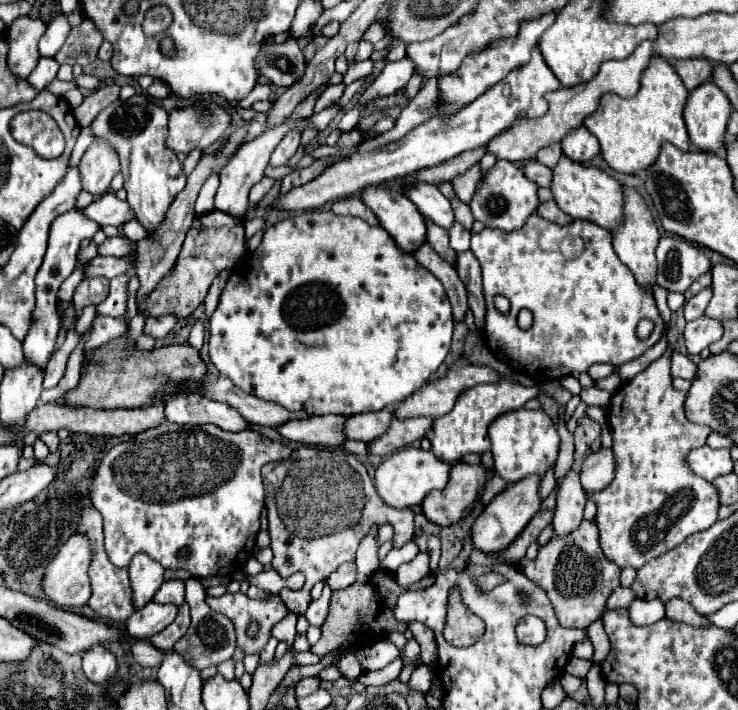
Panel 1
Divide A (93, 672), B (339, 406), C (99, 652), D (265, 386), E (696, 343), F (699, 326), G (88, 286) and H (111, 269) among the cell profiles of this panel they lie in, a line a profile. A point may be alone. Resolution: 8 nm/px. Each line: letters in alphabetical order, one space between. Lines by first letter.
A C
B D
E F
G
H

